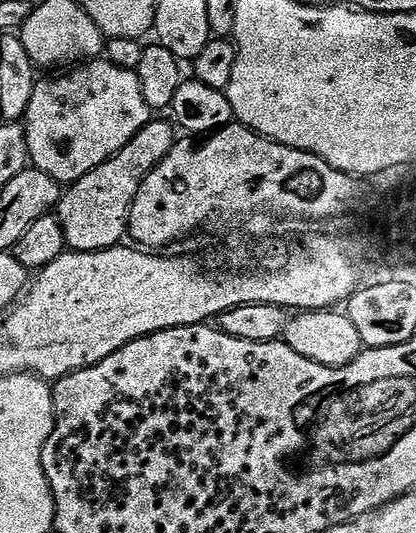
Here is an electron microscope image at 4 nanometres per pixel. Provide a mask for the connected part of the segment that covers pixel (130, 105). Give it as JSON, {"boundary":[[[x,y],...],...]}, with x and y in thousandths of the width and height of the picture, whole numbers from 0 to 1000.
{"boundary":[[[257,109],[214,113],[118,143],[118,150],[89,148],[53,231],[75,313],[120,326],[149,349],[171,349],[245,311],[368,223],[370,205],[351,199],[325,133],[274,124]]]}

